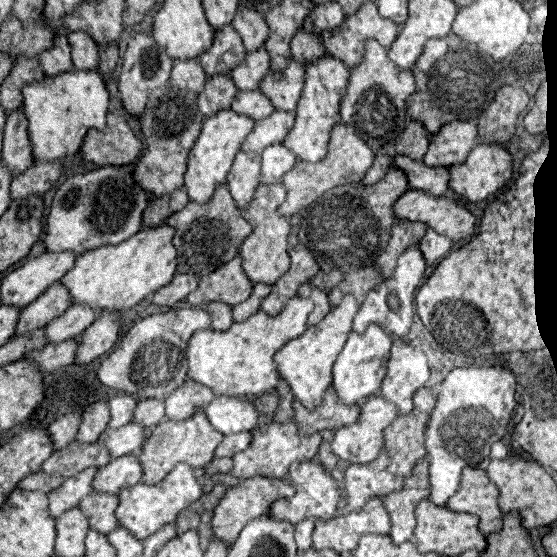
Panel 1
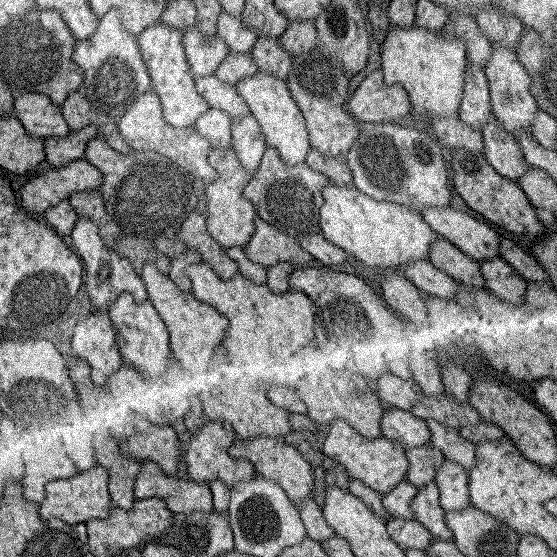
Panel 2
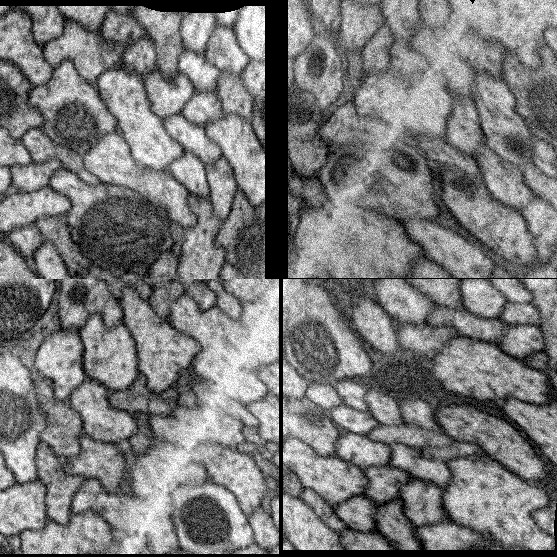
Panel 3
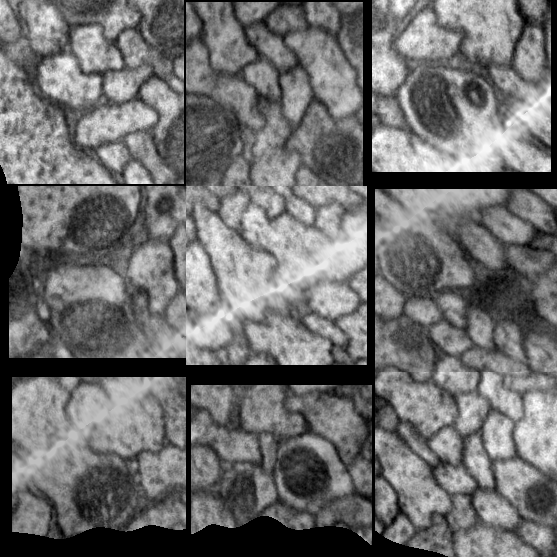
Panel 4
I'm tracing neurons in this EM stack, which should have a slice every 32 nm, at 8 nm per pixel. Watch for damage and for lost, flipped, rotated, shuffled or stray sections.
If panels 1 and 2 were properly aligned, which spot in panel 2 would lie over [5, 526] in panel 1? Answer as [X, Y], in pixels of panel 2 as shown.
[518, 473]

